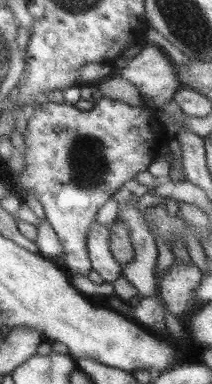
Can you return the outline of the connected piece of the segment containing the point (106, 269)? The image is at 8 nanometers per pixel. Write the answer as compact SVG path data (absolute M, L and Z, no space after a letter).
M94 219L90 224L89 232L86 236L91 269L96 271L104 282L111 283L119 277L122 271L109 250L108 238L109 225L100 226Z

